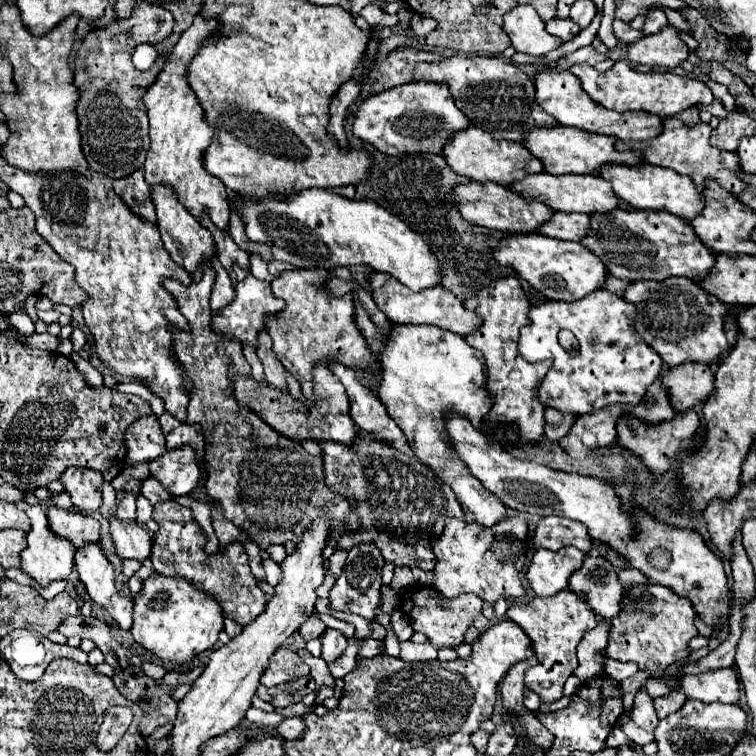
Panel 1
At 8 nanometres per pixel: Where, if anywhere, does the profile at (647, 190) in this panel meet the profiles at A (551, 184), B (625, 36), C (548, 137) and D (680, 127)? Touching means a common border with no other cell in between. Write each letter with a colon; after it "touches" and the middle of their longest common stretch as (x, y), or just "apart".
A: touches (609, 184)
B: apart
C: touches (619, 164)
D: touches (675, 172)

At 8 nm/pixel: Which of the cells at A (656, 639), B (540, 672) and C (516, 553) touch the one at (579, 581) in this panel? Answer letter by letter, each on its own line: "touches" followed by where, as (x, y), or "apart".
A: touches (620, 604)
B: touches (585, 602)
C: apart

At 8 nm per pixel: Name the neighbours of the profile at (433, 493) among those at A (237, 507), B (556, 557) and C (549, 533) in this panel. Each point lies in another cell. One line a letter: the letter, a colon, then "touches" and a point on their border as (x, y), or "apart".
A: touches (327, 485)
B: apart
C: apart

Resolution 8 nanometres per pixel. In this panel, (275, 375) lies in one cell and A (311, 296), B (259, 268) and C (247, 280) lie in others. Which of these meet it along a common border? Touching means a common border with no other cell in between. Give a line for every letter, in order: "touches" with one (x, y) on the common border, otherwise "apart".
A: touches (271, 339)
B: apart
C: touches (258, 336)

